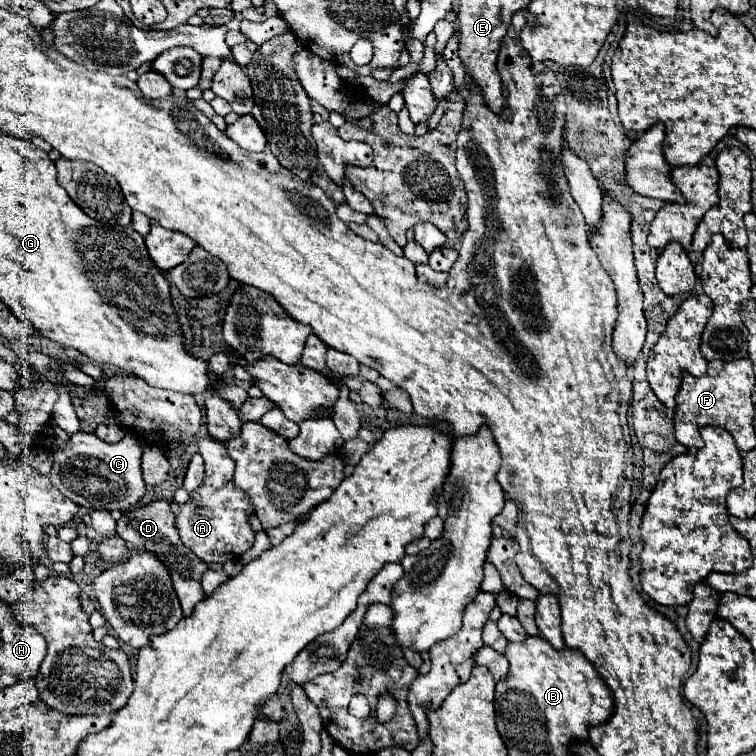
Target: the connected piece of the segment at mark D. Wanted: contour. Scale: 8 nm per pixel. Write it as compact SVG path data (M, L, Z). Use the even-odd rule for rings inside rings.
M159 498L159 500L153 500L145 506L139 506L139 508L133 508L129 512L123 512L123 516L117 520L117 534L133 544L137 550L147 550L151 554L155 554L163 564L165 568L169 570L169 576L173 580L173 586L175 586L175 592L179 596L179 602L181 602L181 608L183 608L183 614L189 616L195 608L197 602L201 602L205 598L203 590L201 590L201 576L203 572L207 570L207 564L197 558L183 542L181 542L181 536L177 534L177 526L173 522L173 510L171 510L171 500L167 498Z

